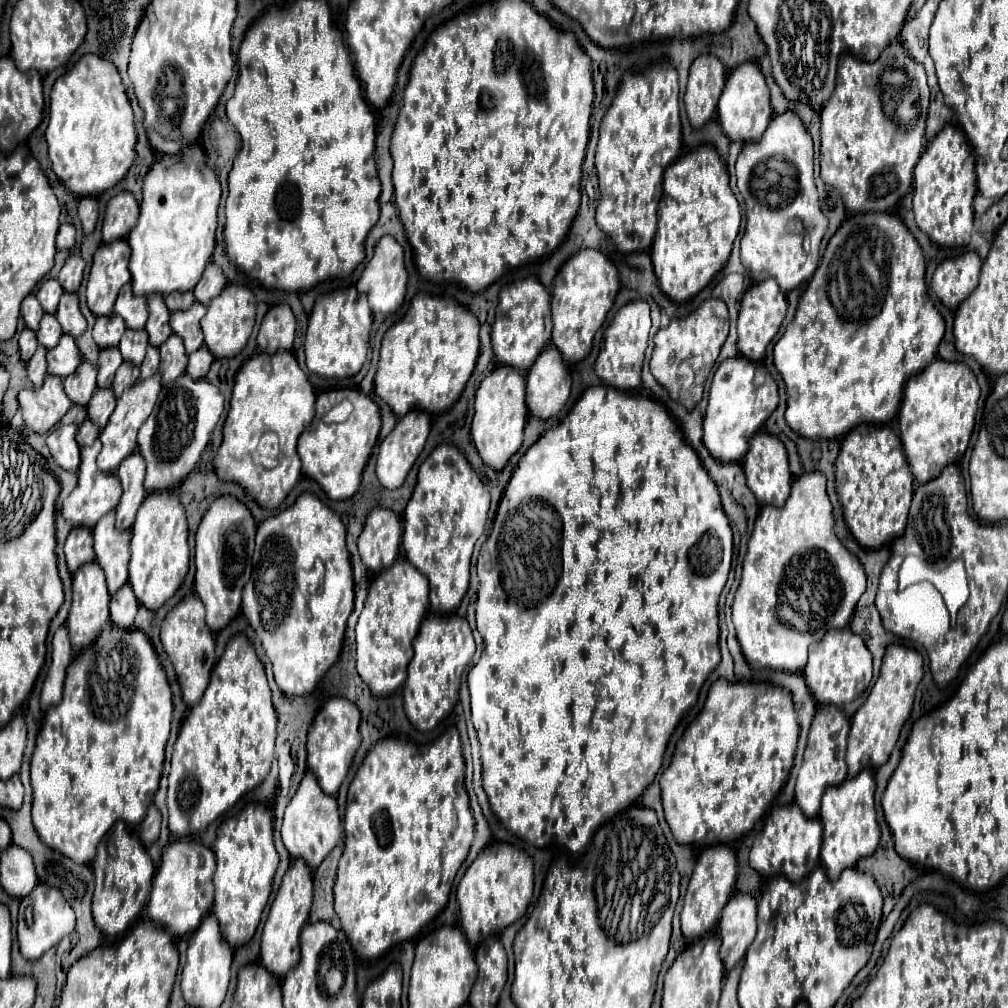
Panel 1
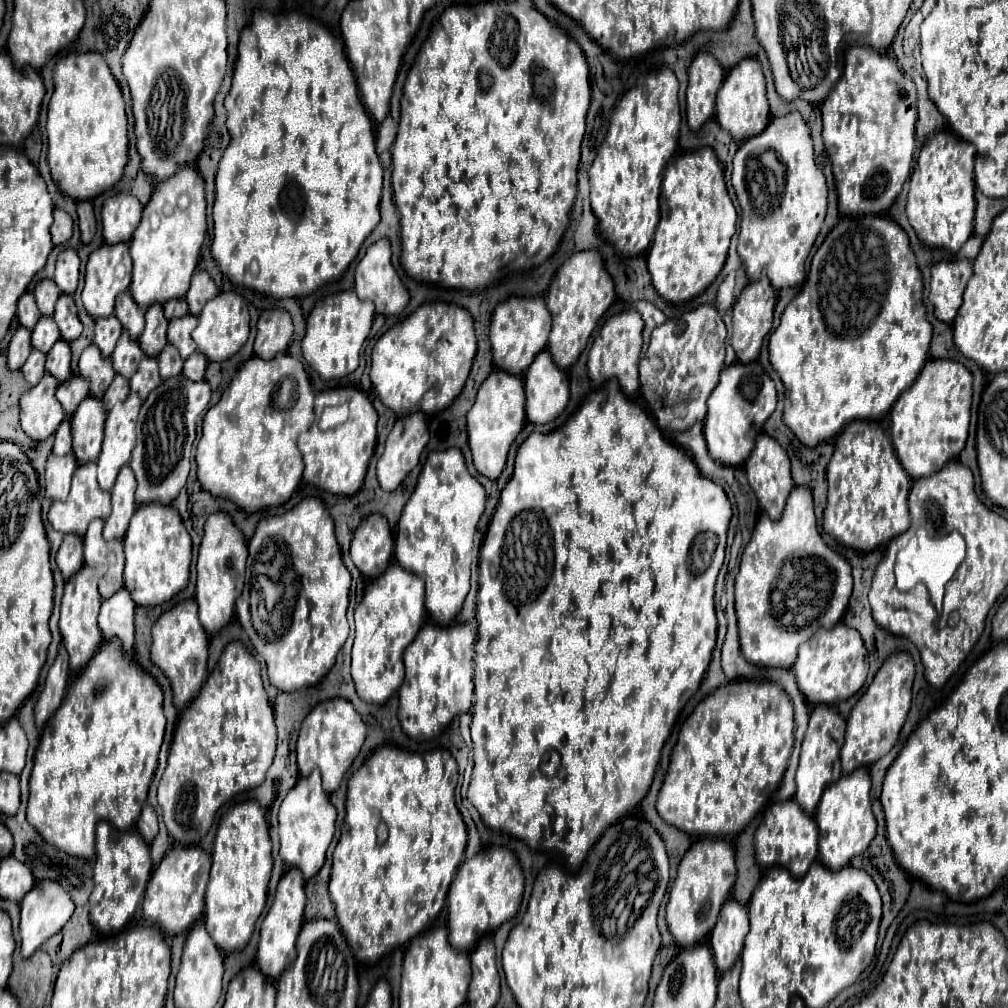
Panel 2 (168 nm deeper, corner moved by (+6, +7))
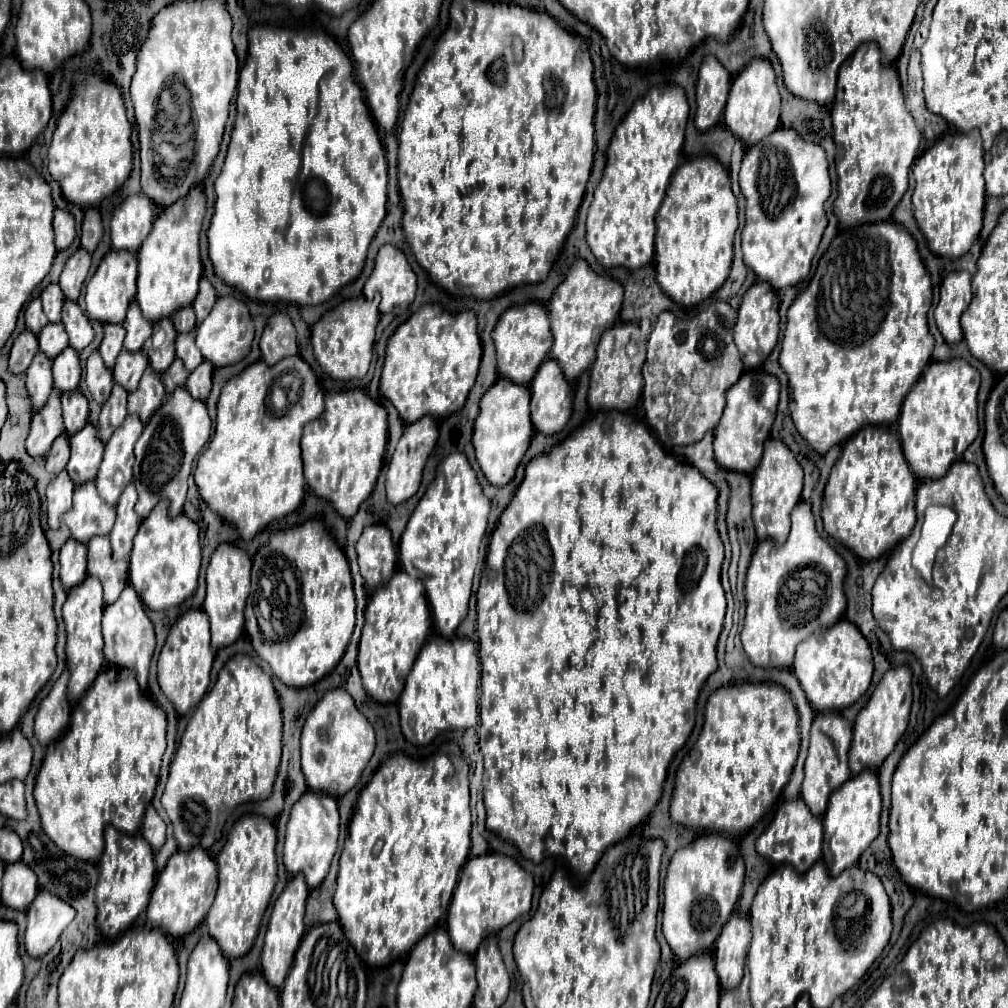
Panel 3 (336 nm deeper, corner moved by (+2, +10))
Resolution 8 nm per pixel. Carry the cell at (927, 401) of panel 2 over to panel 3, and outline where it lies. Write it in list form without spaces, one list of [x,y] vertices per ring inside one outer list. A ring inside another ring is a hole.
[[[953,358],[949,362],[931,362],[907,392],[899,414],[899,436],[903,456],[917,478],[943,478],[947,466],[961,460],[965,448],[977,438],[977,390],[979,372],[967,360]]]

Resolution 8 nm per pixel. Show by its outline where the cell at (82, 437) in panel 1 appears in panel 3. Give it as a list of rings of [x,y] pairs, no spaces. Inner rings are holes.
[[[61,434],[55,438],[49,454],[47,454],[47,472],[49,474],[57,474],[59,470],[63,470],[69,462],[69,438],[67,434]]]

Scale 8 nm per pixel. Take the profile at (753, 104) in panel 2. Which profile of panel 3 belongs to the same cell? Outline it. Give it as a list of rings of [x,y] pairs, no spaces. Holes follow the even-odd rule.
[[[763,58],[751,60],[733,80],[727,106],[725,106],[725,126],[743,140],[745,146],[753,146],[755,142],[761,142],[767,134],[779,128],[779,110],[781,110],[781,98],[775,84],[775,72],[771,68],[771,62]]]

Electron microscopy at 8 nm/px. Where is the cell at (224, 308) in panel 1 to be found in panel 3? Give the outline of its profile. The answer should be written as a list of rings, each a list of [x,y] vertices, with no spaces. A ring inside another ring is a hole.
[[[231,296],[219,298],[209,316],[197,326],[197,348],[201,350],[203,358],[209,360],[213,366],[227,366],[235,364],[247,356],[253,340],[253,322],[249,316],[249,308]]]

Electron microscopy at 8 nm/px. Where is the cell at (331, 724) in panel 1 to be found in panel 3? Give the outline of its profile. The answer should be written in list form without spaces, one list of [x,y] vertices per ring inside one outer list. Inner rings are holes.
[[[335,688],[325,692],[317,706],[309,712],[301,732],[301,768],[311,790],[321,790],[333,798],[349,792],[375,750],[375,732],[371,722],[355,706],[349,692]]]

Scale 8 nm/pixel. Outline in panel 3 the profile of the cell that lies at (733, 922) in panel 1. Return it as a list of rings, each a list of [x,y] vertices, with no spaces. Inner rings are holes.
[[[733,914],[715,942],[715,968],[723,988],[739,984],[743,978],[745,956],[751,942],[751,924],[747,918]]]

